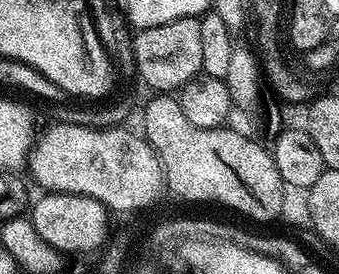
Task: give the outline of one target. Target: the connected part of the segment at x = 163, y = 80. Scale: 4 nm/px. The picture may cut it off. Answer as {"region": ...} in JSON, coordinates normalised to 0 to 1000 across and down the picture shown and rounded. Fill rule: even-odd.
{"region":[[[590,62],[501,69],[466,99],[431,99],[389,139],[398,277],[416,281],[463,343],[496,347],[525,332],[549,299],[596,266],[596,99]]]}

